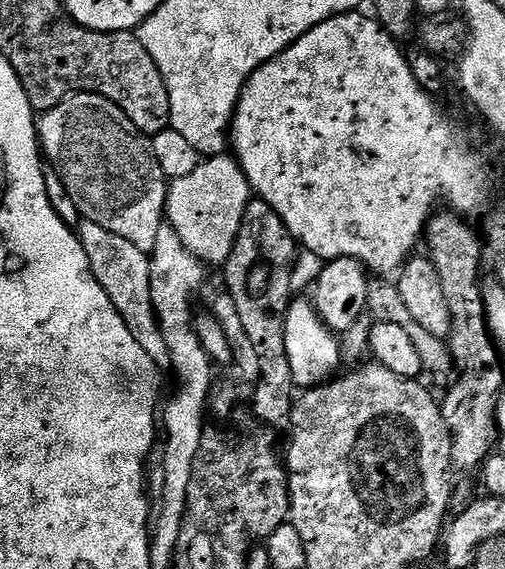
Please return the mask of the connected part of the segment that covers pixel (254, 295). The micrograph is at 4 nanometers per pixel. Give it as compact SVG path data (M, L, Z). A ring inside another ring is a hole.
M257 197L251 198L250 205L245 213L238 240L230 258L224 264L226 270L226 287L230 290L228 299L234 304L235 313L238 314L241 334L248 337L248 341L255 347L260 361L260 377L254 391L254 415L259 424L270 429L291 426L290 412L292 398L290 394L296 391L292 381L292 365L288 361L288 345L286 344L286 315L290 311L292 296L296 291L296 264L300 254L300 244L292 237L292 233L280 221L276 209Z

